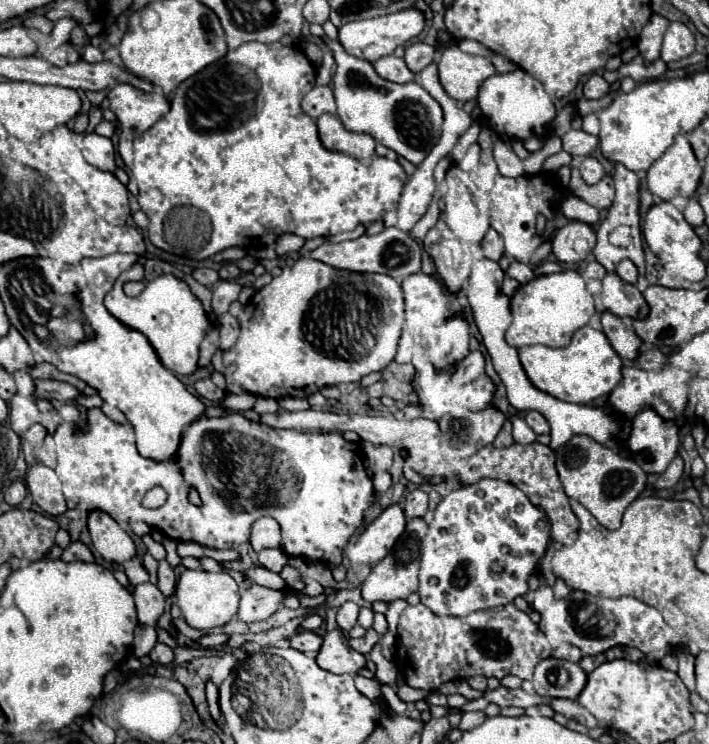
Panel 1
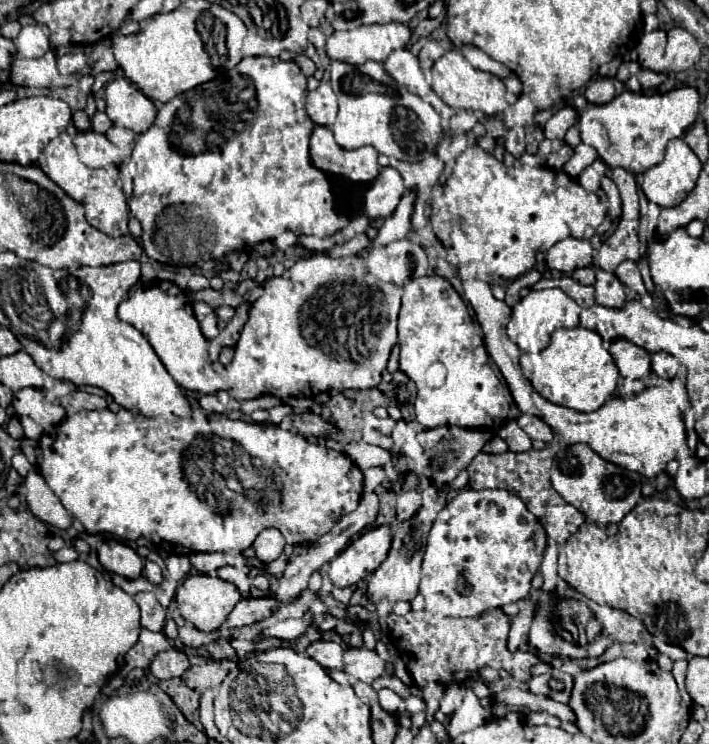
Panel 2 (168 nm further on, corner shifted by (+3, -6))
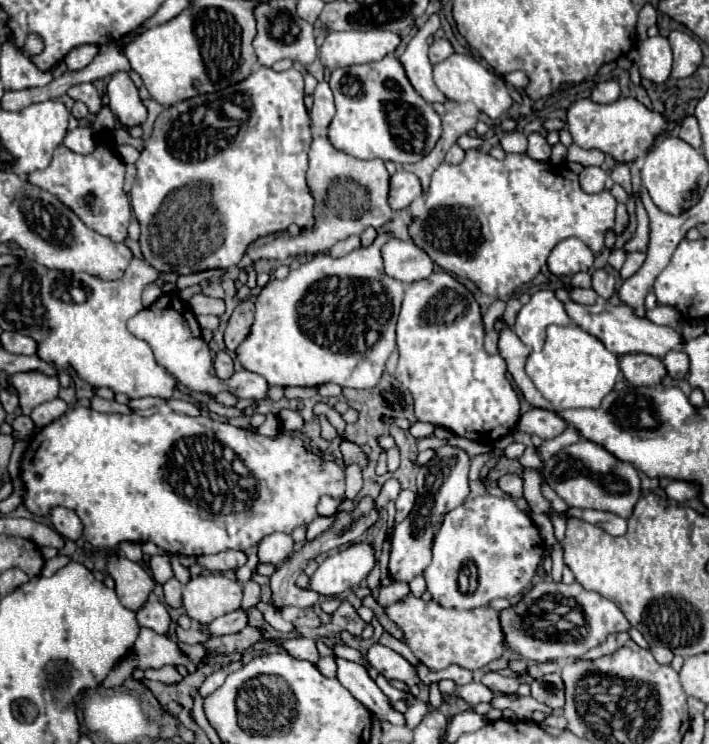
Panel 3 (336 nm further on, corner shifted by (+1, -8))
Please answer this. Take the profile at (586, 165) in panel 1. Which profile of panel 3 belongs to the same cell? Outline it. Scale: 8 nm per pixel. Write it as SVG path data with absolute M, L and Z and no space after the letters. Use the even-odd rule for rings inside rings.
M588 166L580 172L580 186L588 194L602 192L606 188L606 180L608 180L608 174L598 166Z

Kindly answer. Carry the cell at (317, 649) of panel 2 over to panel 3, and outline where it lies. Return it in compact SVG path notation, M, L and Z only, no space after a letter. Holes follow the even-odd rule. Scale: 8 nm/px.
M336 656L338 664L338 680L340 684L350 690L350 694L360 700L372 714L376 714L380 720L390 720L392 724L406 724L404 716L396 712L390 706L390 700L380 692L376 682L368 676L366 668L358 662L350 662L346 658Z

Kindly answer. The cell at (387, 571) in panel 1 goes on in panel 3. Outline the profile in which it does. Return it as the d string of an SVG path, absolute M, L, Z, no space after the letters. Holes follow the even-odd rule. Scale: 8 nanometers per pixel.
M440 446L434 450L434 458L418 470L416 484L418 484L418 498L414 510L406 516L404 522L396 526L392 548L390 548L390 564L388 564L388 576L392 582L406 582L410 584L416 576L424 572L424 568L430 564L430 550L434 534L438 532L444 516L460 506L470 488L468 488L468 470L470 470L470 456L456 446Z

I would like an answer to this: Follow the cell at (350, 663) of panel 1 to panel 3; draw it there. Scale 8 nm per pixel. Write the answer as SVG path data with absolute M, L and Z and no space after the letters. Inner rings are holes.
M374 644L364 656L364 660L366 660L368 674L372 680L376 680L378 676L384 676L386 680L394 680L394 678L402 680L408 686L420 684L416 668L410 662L406 662L400 654L396 654L394 650L382 644Z

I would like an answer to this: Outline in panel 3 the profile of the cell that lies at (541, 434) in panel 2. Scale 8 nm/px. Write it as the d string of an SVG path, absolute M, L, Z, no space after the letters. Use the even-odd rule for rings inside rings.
M532 408L520 416L516 428L526 434L536 434L542 440L550 440L560 436L566 430L566 422L556 412Z

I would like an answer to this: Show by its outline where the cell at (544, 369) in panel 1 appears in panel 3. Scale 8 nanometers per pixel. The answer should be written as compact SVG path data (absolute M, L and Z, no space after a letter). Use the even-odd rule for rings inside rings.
M576 324L550 326L546 330L546 344L540 352L530 352L526 362L526 374L540 390L540 394L556 408L598 408L602 398L614 390L616 376L620 374L618 356L606 350L606 346L590 336Z

